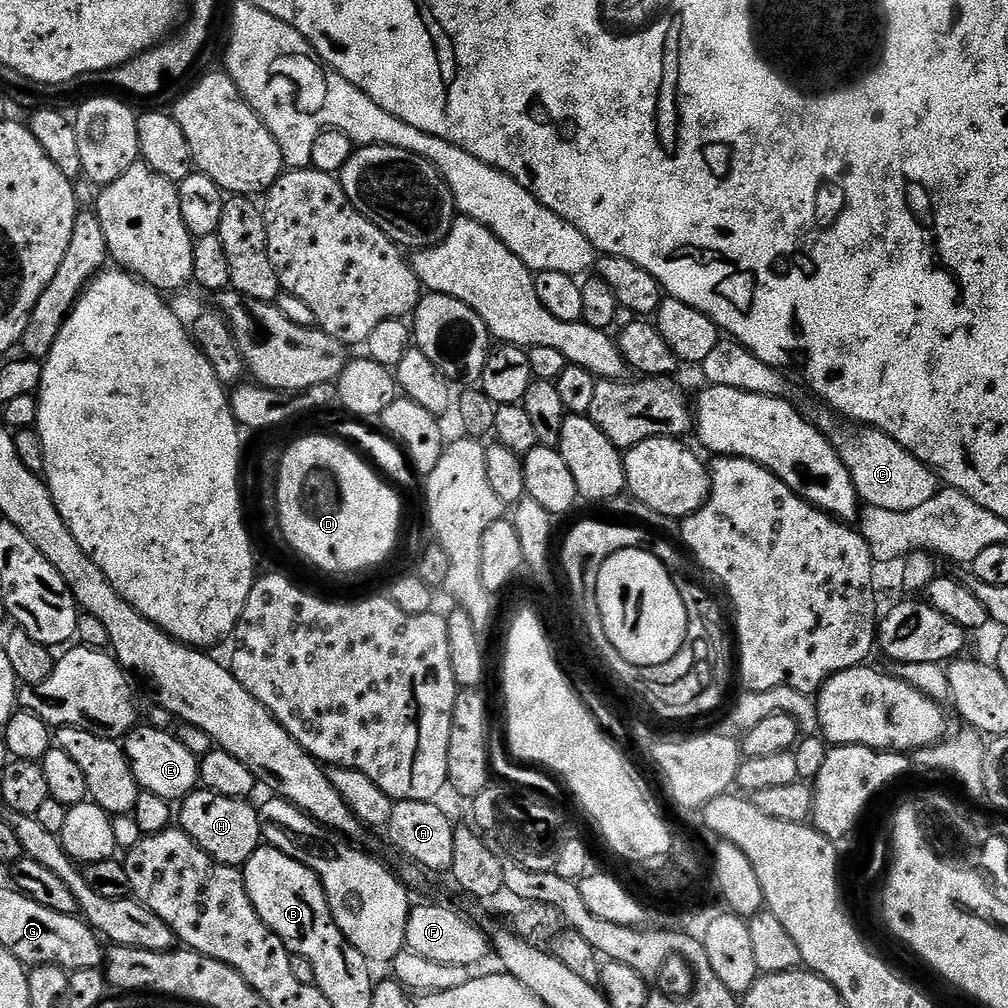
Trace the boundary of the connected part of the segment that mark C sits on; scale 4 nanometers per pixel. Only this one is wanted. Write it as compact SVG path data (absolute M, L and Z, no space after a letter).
M829 409L822 410L814 416L814 423L835 446L843 465L850 472L851 481L854 482L856 493L863 505L900 513L930 502L930 498L940 490L937 473L924 463L918 462L888 435L876 429L863 429L862 436L847 435L836 428L835 415Z

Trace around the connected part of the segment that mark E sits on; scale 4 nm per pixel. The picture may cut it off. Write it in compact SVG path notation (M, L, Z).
M137 726L128 733L123 746L134 778L143 791L166 798L169 802L179 802L191 792L197 791L200 761L194 754L190 754L190 750L186 750L186 746L182 746L179 735L157 728Z

